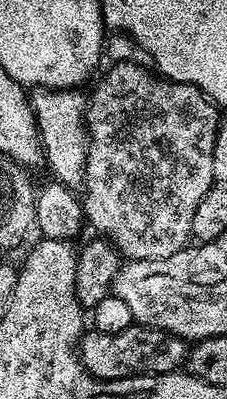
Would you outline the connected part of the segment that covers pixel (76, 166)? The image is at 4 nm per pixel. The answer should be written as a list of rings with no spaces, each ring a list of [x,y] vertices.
[[[77,88],[73,89],[40,89],[37,90],[29,98],[30,106],[34,109],[34,124],[38,127],[38,137],[42,140],[42,156],[44,158],[44,165],[45,168],[50,168],[54,175],[52,175],[53,180],[58,182],[62,185],[65,185],[70,190],[77,190],[79,186],[83,184],[84,181],[84,174],[86,171],[86,142],[88,140],[88,134],[86,132],[86,102],[88,100],[87,94],[85,92],[79,91]]]

